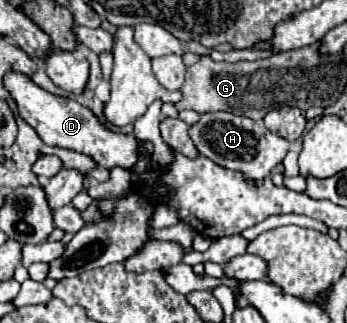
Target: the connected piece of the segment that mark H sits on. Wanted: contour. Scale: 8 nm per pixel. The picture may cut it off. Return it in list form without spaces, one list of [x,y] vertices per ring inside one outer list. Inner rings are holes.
[[[231,112],[203,114],[201,120],[191,126],[189,134],[203,156],[211,158],[215,164],[223,168],[243,170],[243,174],[247,174],[247,178],[255,182],[263,182],[263,178],[271,172],[271,168],[283,162],[289,150],[289,142],[285,138],[279,138],[277,134],[271,134],[263,126],[263,120],[251,120]]]

